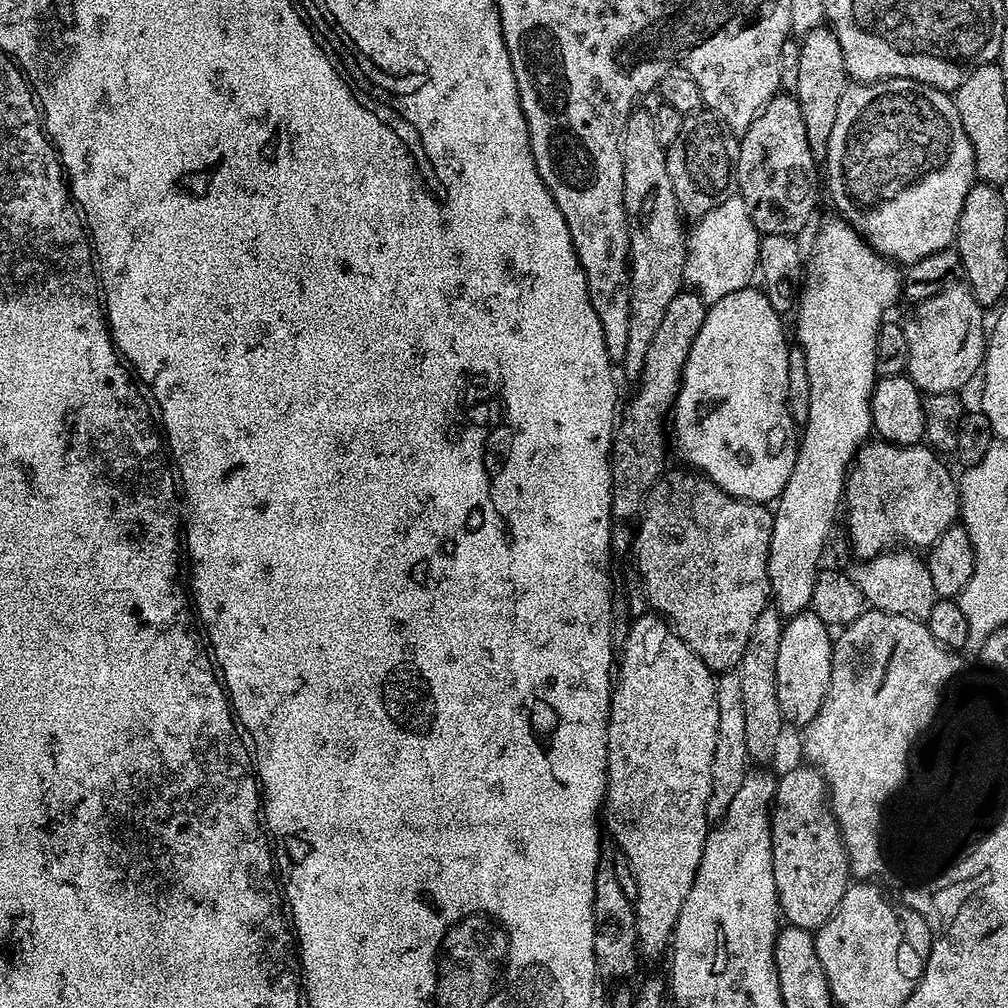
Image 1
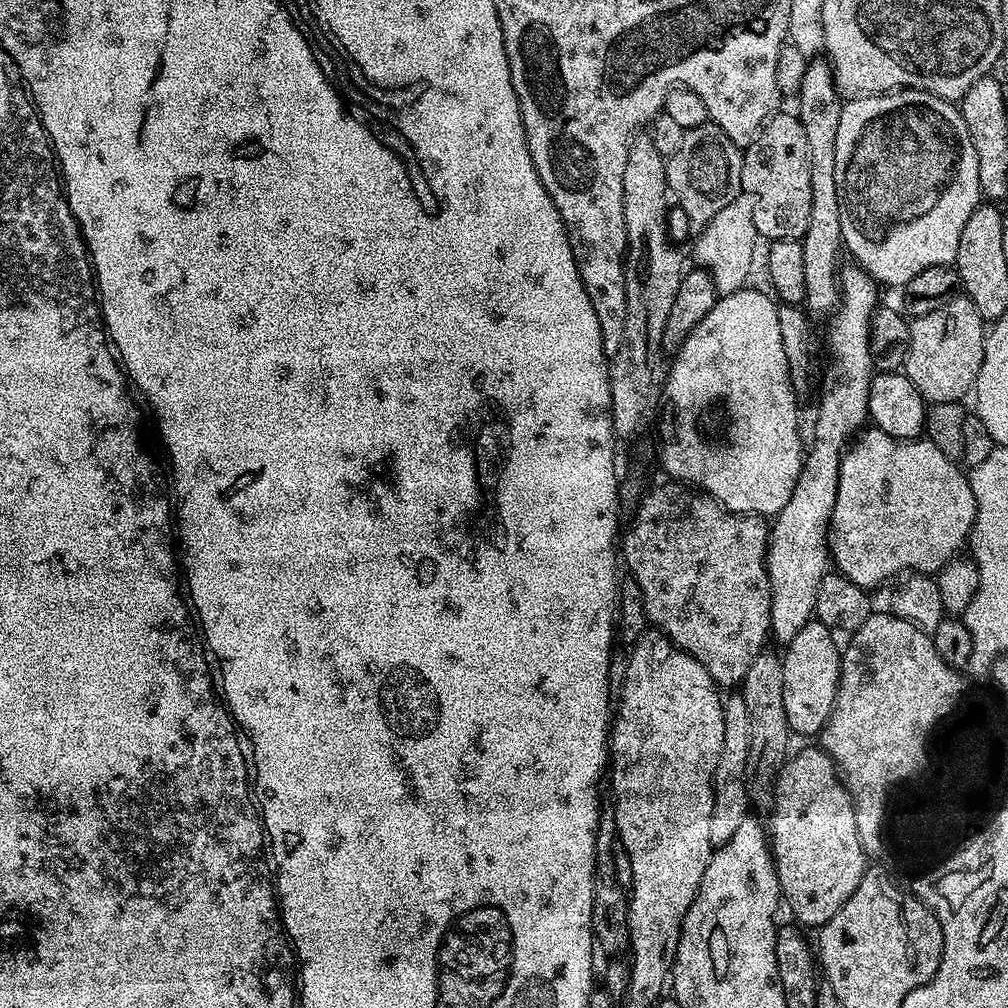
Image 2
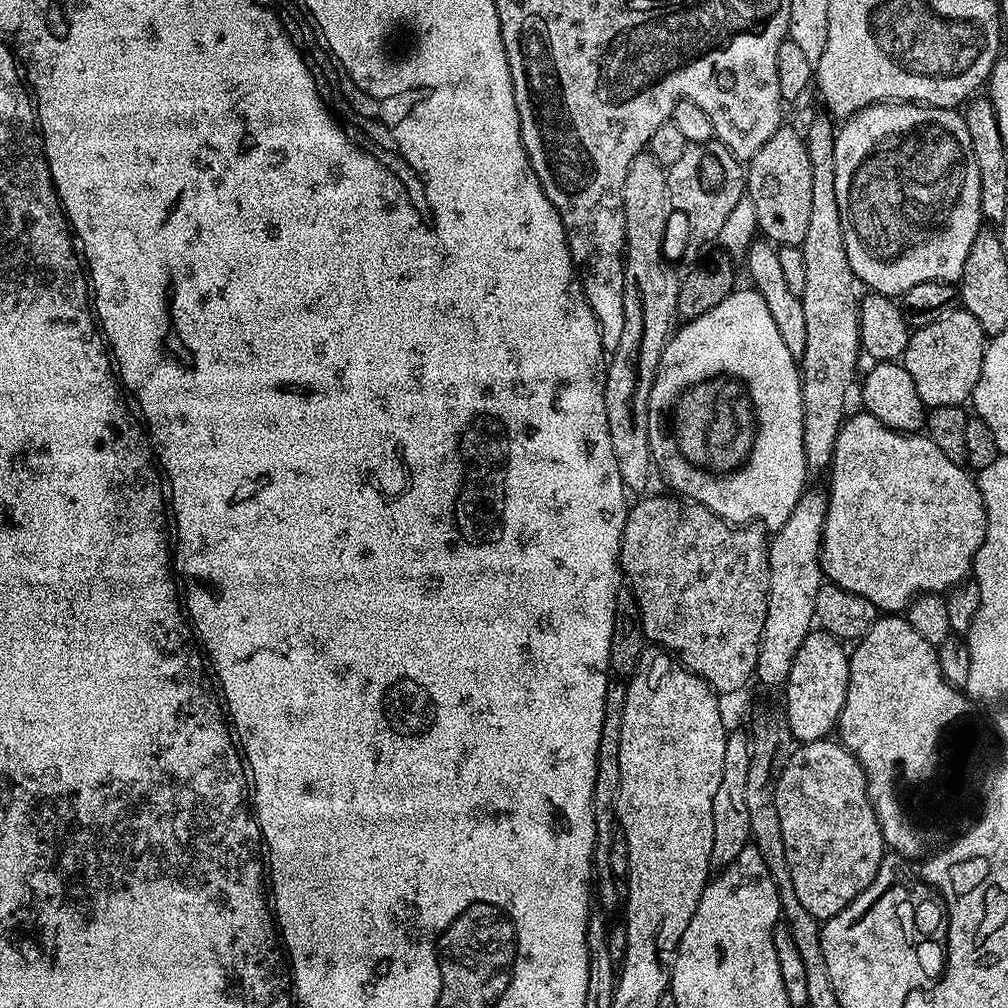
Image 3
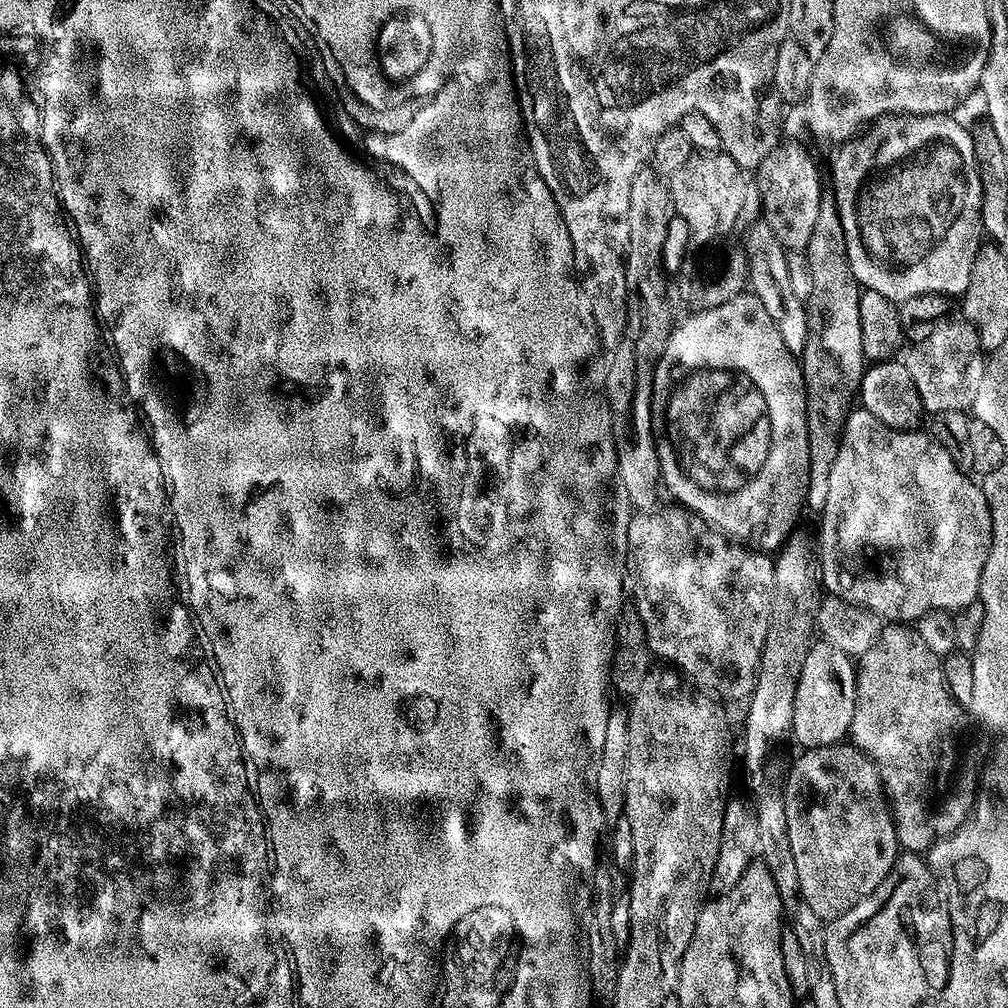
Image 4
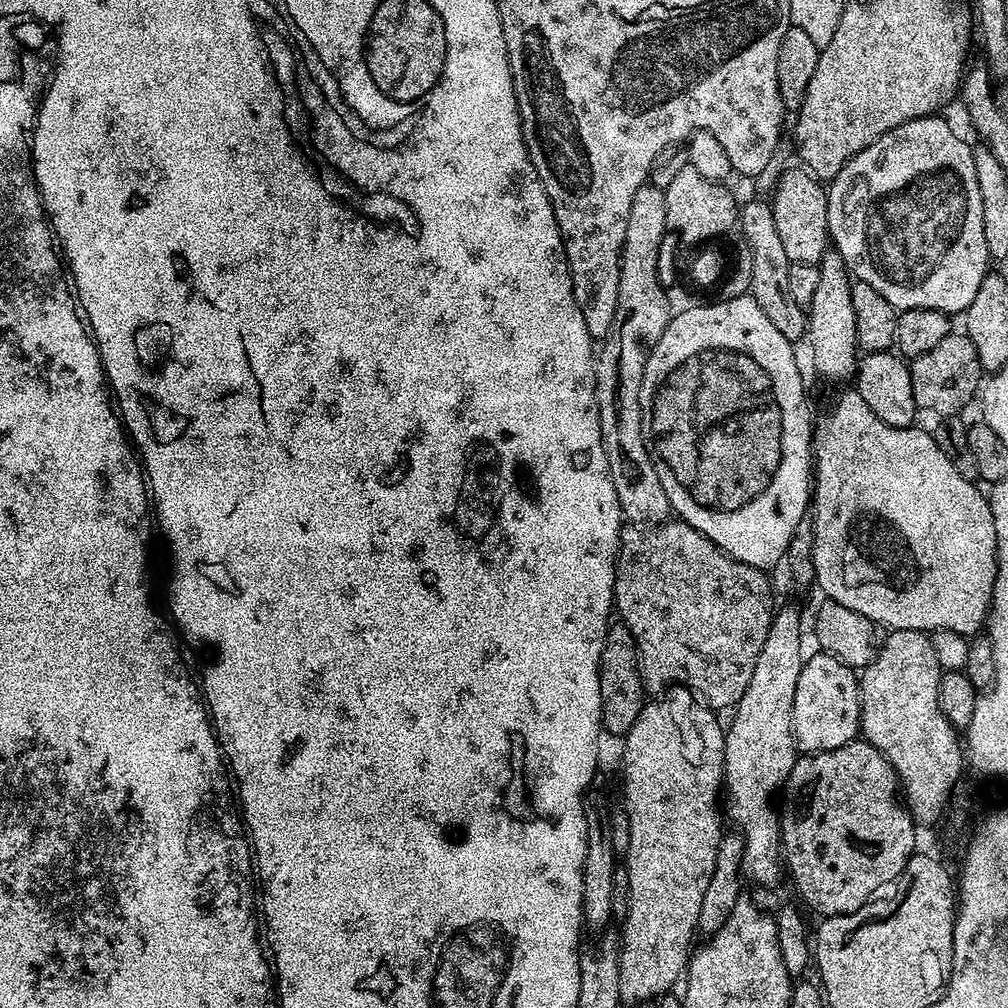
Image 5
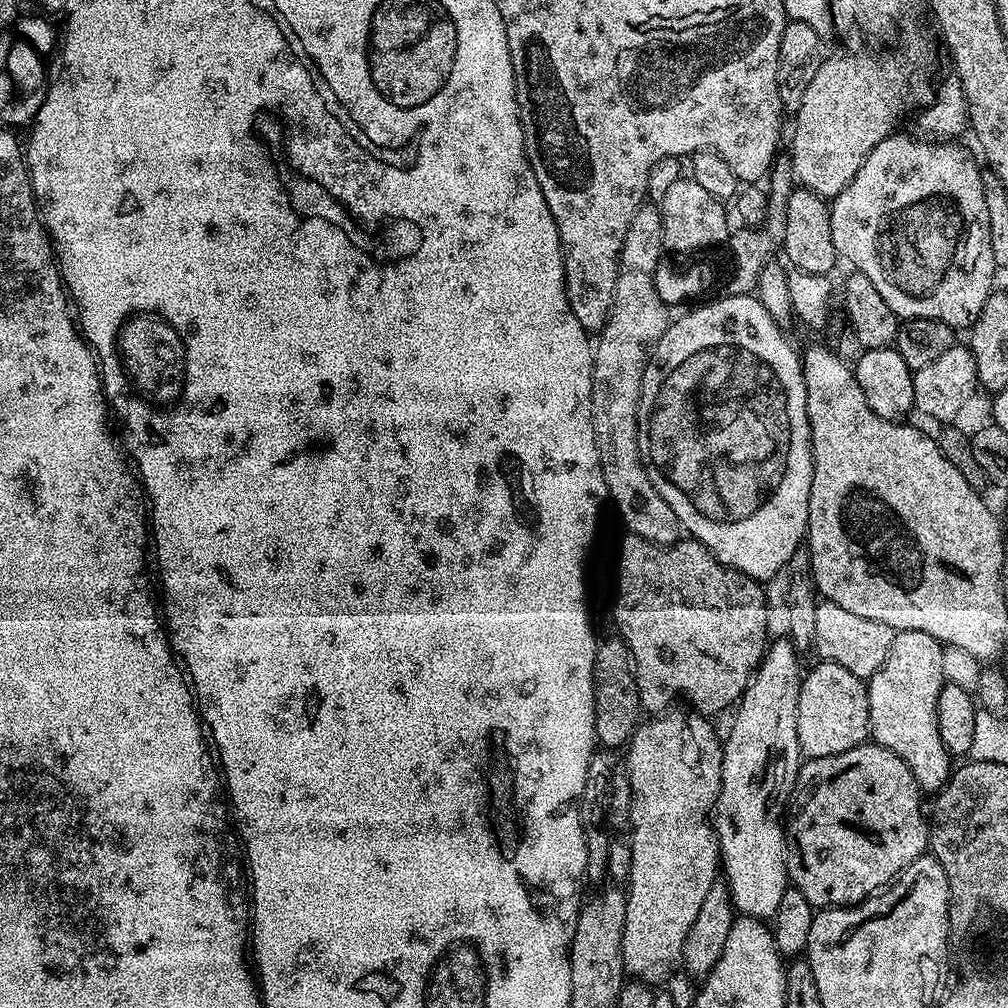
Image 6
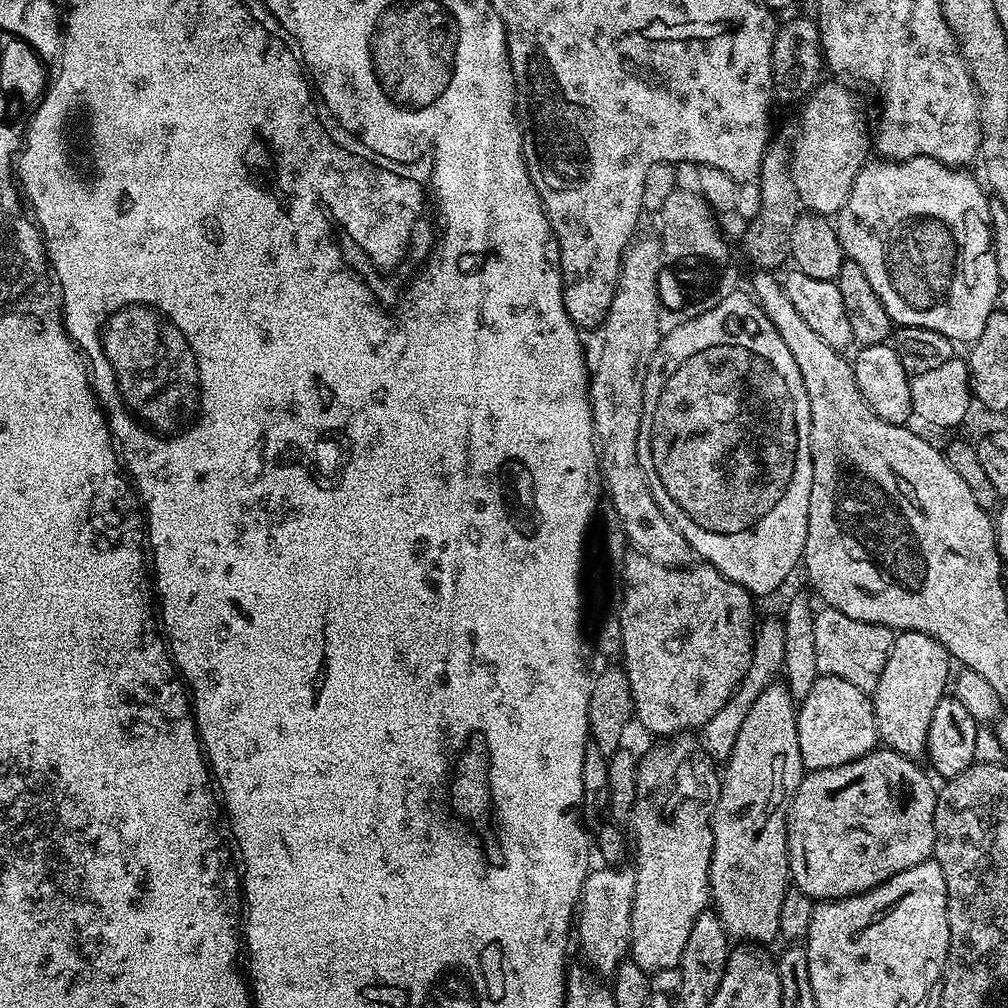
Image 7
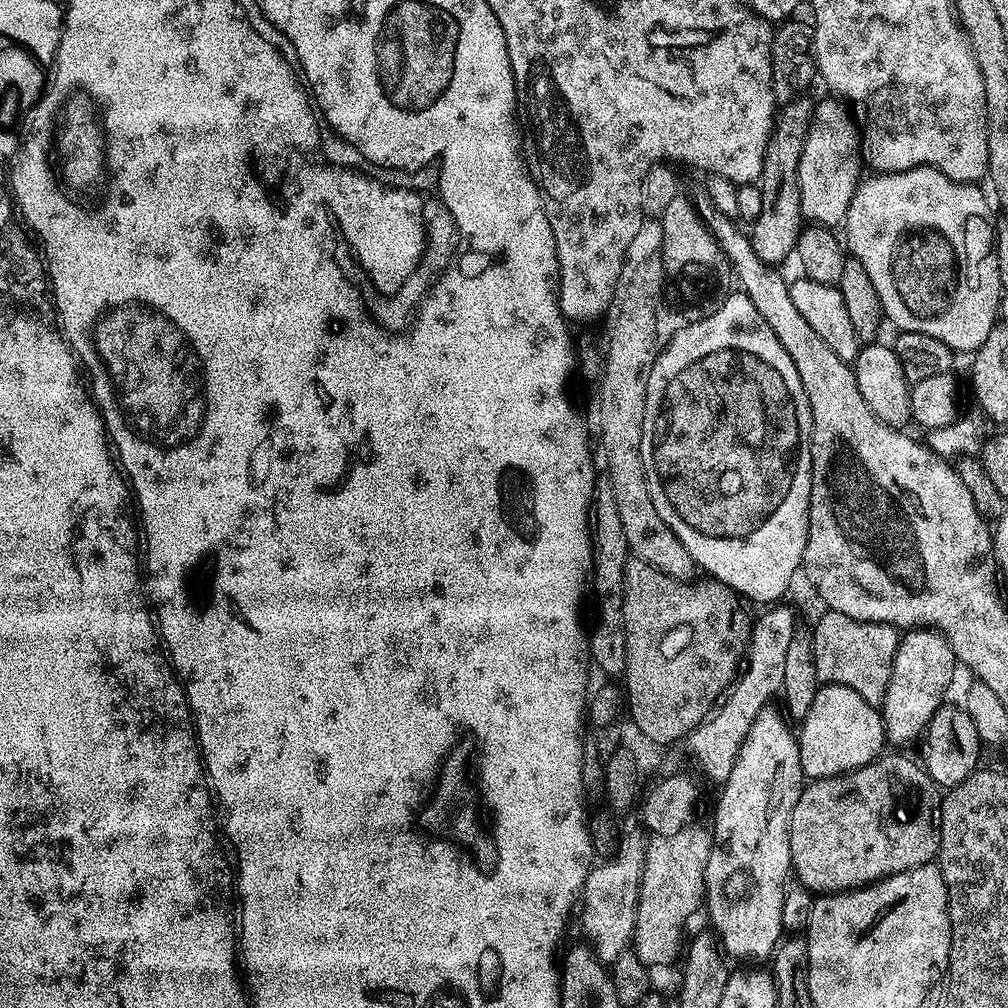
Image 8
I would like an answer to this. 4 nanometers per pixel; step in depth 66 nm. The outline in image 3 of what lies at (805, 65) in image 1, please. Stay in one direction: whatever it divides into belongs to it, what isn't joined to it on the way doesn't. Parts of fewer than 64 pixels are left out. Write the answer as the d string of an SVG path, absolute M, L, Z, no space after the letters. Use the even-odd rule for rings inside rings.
M829 119L814 121L806 131L807 152L811 166L811 210L809 229L800 247L803 250L806 285L801 296L806 323L806 348L800 359L801 384L803 386L803 453L807 468L816 474L831 465L837 434L846 418L846 402L860 359L858 282L846 256L845 236L842 234L841 212L838 210L837 190L834 189L835 129Z

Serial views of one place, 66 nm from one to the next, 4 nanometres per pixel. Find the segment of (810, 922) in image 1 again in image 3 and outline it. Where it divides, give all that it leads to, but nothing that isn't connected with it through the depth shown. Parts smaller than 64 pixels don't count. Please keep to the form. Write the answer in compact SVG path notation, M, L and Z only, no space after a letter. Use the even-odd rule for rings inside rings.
M836 738L793 747L774 780L798 902L821 922L838 914L878 874L886 861L884 831L868 794L868 775L859 758Z

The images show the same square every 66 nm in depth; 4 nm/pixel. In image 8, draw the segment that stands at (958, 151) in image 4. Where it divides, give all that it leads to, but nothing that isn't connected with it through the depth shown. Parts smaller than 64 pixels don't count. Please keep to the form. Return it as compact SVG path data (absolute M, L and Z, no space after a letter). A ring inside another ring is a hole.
M911 168L906 172L874 174L870 178L870 180L865 179L857 187L842 225L842 236L846 241L847 251L856 256L858 262L862 262L862 266L866 266L866 274L870 274L870 282L874 282L874 290L878 290L878 298L882 302L882 310L887 323L889 325L892 323L900 332L930 334L930 338L938 338L938 342L950 346L953 353L975 353L976 349L982 346L982 342L986 342L986 334L990 334L992 327L998 323L996 311L1000 308L1000 295L1002 295L1002 289L998 282L996 229L994 219L992 220L993 205L990 200L990 205L988 205L988 200L984 197L984 192L980 186L960 184L957 180L946 178L946 174L942 174L936 168Z

